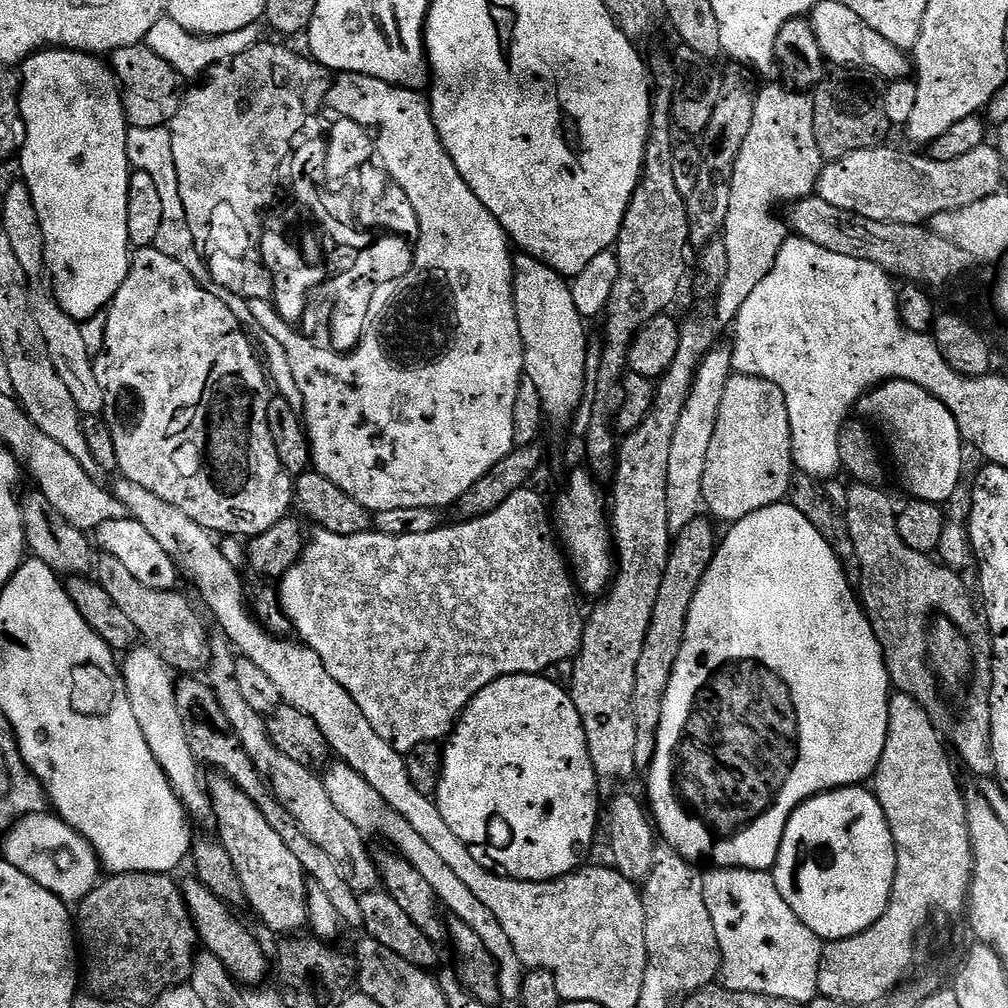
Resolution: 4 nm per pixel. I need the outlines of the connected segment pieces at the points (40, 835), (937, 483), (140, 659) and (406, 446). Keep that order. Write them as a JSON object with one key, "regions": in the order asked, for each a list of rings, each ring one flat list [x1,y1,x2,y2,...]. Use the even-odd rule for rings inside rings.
{"regions":[[[51,811,35,812,22,817,3,833,2,840,2,858,10,862,10,866,22,870,26,878,34,878,38,886,50,890,50,894,54,894,63,904,79,905,102,879,100,857,92,849,91,842,82,838,82,834,78,834]],[[887,380,886,383,873,388,868,395,860,399,858,412,865,416,861,417,869,425,877,429,880,427,884,431,888,448,896,459,896,472,900,475,905,490,909,492,907,495,931,504,947,505,947,500,955,494,956,487,960,484,960,475,964,472,964,448,966,449,966,441,960,435,960,427,954,414,950,414,950,410,946,410,946,406,938,402,938,398,922,390,922,386,914,386,914,382,905,380]],[[137,646,123,657,122,671,126,694,130,694,130,707,134,710,138,726,142,726,142,734,146,738,146,746,150,746,150,754,154,754,158,766,162,766,173,792,184,805,185,813,193,821,209,819,212,816,212,799,206,791,205,777,200,777,201,765,194,750,190,750,190,742,186,742,186,730,182,716,178,714,177,681,172,680,173,669,169,668,154,649]],[[345,72,337,75,335,79,331,81,328,92,328,104,336,111,337,117,344,117,346,119,352,119,371,133,375,139,375,155,378,157,379,163,388,172,389,178,393,183,397,184,401,188,405,196,410,200,410,205,414,208,414,213,418,216,418,222,420,223,420,236,414,240,414,251,412,259,410,261,410,267,406,278,403,283,398,283,398,291,395,294,389,295,387,300,383,301,382,307,377,311,376,317,380,320,388,320,388,324,380,324,380,336,372,336,372,340,365,347,357,347,353,352,339,353,332,352,328,348,324,348,322,345,315,344,310,338,304,336,303,331,295,324,287,324,283,320,281,314,275,308,271,299,266,300,250,300,248,305,250,306,250,314,254,314,254,319,260,323,262,330,267,330,269,334,286,350,287,357,290,358,290,371,294,374,294,382,298,382,298,390,302,394,302,402,304,407,302,409,302,419,308,435,308,442,312,448,312,462,311,467,315,471,320,472,326,478,334,482,334,485,354,498,354,501,361,503,366,511,371,514,381,512,382,510,398,510,405,506,424,506,426,508,435,508,437,510,444,510,444,507,455,505,458,498,462,498,462,494,466,494,466,490,470,490,470,486,474,486,474,482,478,482,478,478,482,478,482,474,486,474,495,464,502,462,502,458,506,458,506,454,510,454,514,447,514,398,518,398,518,390,520,389,521,380,525,379,524,374,524,343,522,342,522,334,520,333,520,327,518,326,518,318,516,317,516,307,514,306,514,286,512,285,512,278,514,275,514,252,510,247,510,241,508,235,502,230,502,226,494,218,494,214,490,214,490,210,486,210,486,206,482,206,482,202,478,202,478,197,474,195,474,190,470,190,470,186,466,186,466,182,462,178,462,174,458,174,458,166,454,166,454,162,450,158,450,154,446,154,446,146,442,146,442,142,438,138,438,130,434,126,432,121,432,109,429,101,424,100,419,91,410,88,399,88,393,84,387,84,382,82,378,78,370,78,369,76,363,76,362,74,354,74,353,72],[424,320,428,323,429,332,423,332],[384,336,396,336,396,340,392,340,392,344,388,344,388,340,384,340],[401,356,412,356,412,360,416,360,416,364,420,364,420,368,416,369,416,364,412,364,411,368,408,368,408,364,400,364]]]}

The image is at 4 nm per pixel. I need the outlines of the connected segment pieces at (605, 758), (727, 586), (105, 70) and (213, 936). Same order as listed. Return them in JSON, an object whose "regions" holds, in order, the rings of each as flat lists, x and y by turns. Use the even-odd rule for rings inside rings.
{"regions":[[[772,84,769,88,759,89,756,92,754,122,750,122,750,134,746,134,746,142,742,142,742,150,738,154,738,162,734,162,730,211,726,214,722,233,726,250,730,253,730,274,726,274,726,282,722,282,719,292,714,297,716,317,692,316,688,321,680,324,678,354,674,354,674,362,670,365,670,370,666,370,666,374,661,376,656,384,656,397,650,406,650,414,642,418,642,426,627,433,618,444,616,466,611,477,612,500,610,496,614,575,612,583,608,585,599,601,601,604,592,613,587,613,580,650,571,665,573,666,572,684,570,683,572,701,578,710,578,718,582,718,582,730,586,734,590,762,596,771,599,791,604,794,613,791,612,784,618,783,619,780,628,780,638,772,634,762,634,738,638,738,632,709,634,674,638,671,638,657,642,655,650,618,654,614,654,602,658,602,662,574,666,574,666,562,669,554,672,553,674,534,670,531,670,522,666,514,666,482,670,474,670,445,674,442,674,429,678,426,678,418,682,418,686,398,692,389,692,378,696,375,701,358,710,349,717,347,719,340,716,339,719,338,724,324,731,325,735,321,738,310,742,310,742,305,746,303,746,298,754,294,754,286,758,286,758,282,762,282,762,278,770,274,778,258,778,250,782,250,782,246,789,238,790,229,787,223,781,217,779,220,775,216,776,200,795,202,813,195,826,163,823,154,818,150,818,138,814,138,814,106,811,95,788,86,783,87,779,88,778,85]],[[781,502,737,520,729,528,732,529,725,536,723,533,716,557,706,570,690,606,684,641,678,650,662,702,662,718,656,731,654,758,646,770,647,803,650,805,651,819,663,843,676,849,683,860,709,860,709,865,717,868,749,868,766,872,776,866,786,822,790,822,792,811,798,805,808,797,818,796,822,792,863,785,875,773,886,746,890,681,880,643,864,613,864,605,858,599,853,585,852,588,848,585,845,565,834,554,826,538,818,534,806,514,799,512,792,504]],[[50,47,39,52,33,52,22,65,22,83,19,85,19,103,21,118,25,124,25,138,23,147,18,152,20,158,20,172,23,183,27,184,33,196,34,209,38,212,38,221,41,222,42,235,45,238,45,266,53,294,62,310,70,318,86,322,91,316,99,317,111,304,114,294,122,290,122,282,126,282,126,274,130,263,130,245,126,234,126,198,128,197,128,178,130,165,126,138,130,127,127,116,124,115,124,100,120,97,118,81,112,74,112,69,104,64,99,55,90,52,73,52,70,48]],[[189,878,183,881,182,891,184,902,188,907,188,914,194,926,199,943,207,952,214,954,226,966,226,970,232,975,237,984,241,986,260,986,270,976,270,956,264,953,260,940,235,916,235,911,230,910,229,905,219,900,213,892,198,879]]]}

